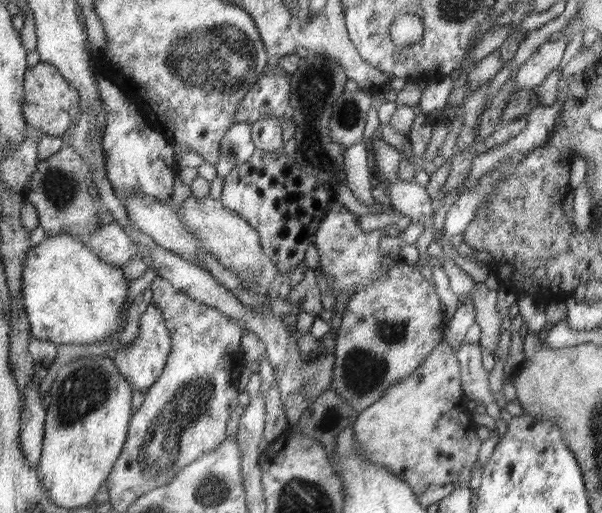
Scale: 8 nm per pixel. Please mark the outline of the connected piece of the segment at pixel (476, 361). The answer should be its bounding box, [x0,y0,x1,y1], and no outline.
[454,342,502,420]

